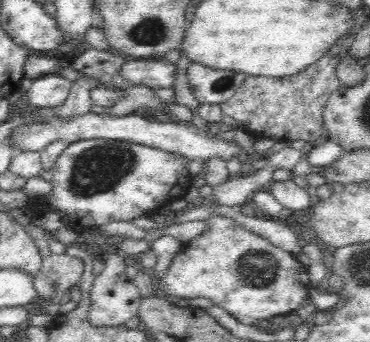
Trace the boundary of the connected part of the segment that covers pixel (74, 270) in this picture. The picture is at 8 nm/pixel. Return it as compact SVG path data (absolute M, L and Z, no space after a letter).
M51 253L43 258L40 271L32 278L36 297L44 300L67 297L70 290L79 285L84 266L84 259L67 253Z

